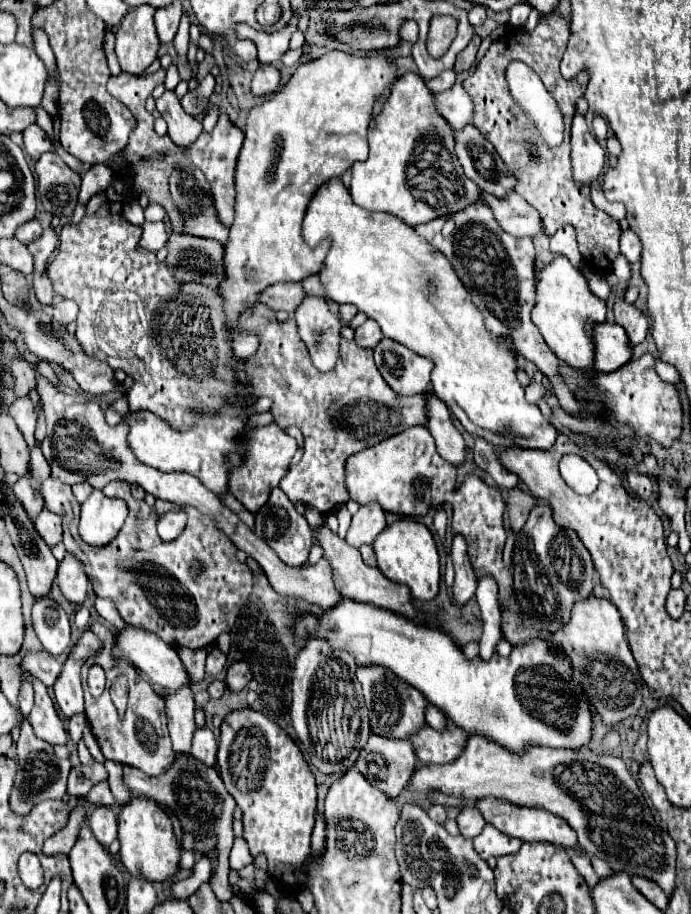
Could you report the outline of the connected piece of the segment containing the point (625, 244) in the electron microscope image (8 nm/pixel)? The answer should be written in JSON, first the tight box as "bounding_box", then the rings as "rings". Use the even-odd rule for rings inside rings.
{"bounding_box":[621,229,641,263],"rings":[[[631,229],[621,233],[621,253],[629,263],[637,263],[641,259],[641,241],[637,239],[637,235],[633,235]]]}

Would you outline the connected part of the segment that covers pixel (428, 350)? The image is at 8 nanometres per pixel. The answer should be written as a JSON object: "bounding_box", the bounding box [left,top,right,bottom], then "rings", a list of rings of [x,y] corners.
{"bounding_box":[303,177,557,449],"rings":[[[335,177],[325,181],[311,197],[303,217],[303,241],[309,247],[319,247],[325,239],[331,243],[323,267],[319,271],[325,297],[335,303],[355,305],[357,311],[377,321],[383,335],[405,345],[417,355],[435,361],[431,371],[433,393],[453,411],[461,425],[477,437],[487,439],[491,445],[517,445],[525,449],[551,449],[557,439],[557,429],[541,415],[537,405],[527,403],[525,389],[515,377],[513,355],[487,333],[481,313],[471,301],[461,279],[451,263],[435,247],[429,247],[417,231],[403,219],[389,213],[365,211],[353,203],[345,183]]]}

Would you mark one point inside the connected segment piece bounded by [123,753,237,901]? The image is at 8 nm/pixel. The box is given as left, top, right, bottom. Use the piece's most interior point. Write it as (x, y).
(192, 791)

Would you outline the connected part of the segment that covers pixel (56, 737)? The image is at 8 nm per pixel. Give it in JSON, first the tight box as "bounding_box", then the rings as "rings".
{"bounding_box":[21,673,67,745],"rings":[[[25,673],[21,680],[29,681],[33,685],[34,705],[31,713],[29,713],[29,721],[33,723],[35,733],[51,745],[65,745],[67,743],[65,727],[63,727],[63,723],[55,711],[55,705],[47,693],[47,687],[29,673]]]}

